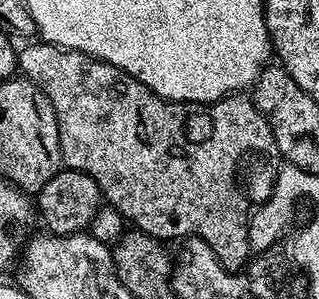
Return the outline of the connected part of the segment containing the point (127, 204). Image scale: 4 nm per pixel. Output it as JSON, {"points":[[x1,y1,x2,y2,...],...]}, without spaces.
{"points":[[36,45,27,47,25,51,23,49,20,51,19,70,24,77,42,90,55,112,57,127,59,128,62,163,70,170,90,174,95,180,95,184,99,184,102,199,108,205,117,209,125,217,126,223,142,230,144,234,150,234,151,237,160,239,164,239,165,234,181,234,180,236,202,238,228,270,240,271,244,267,241,265,248,258,251,258,251,251,246,238,247,211,245,212,245,206,241,203,243,191,241,186,233,181,233,172,237,169,233,162,237,164,237,154,241,154,241,150,249,150,249,146,265,146,265,142,269,142,269,135,272,134,268,120,257,110,257,105,254,104,252,97,230,96,221,98,212,105,196,102,167,102,155,92,151,92,151,88,147,88,139,80,129,77,125,71,106,62,101,62,98,58,91,57,90,54,80,54,78,50,65,50,62,46]]}

